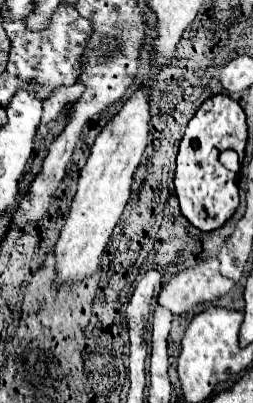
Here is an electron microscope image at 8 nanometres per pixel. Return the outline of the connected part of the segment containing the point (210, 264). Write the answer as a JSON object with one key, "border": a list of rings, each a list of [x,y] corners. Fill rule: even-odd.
{"border":[[[216,256],[202,258],[192,268],[186,268],[172,276],[158,294],[158,304],[166,306],[174,314],[190,312],[200,302],[210,302],[234,288],[234,280],[220,274],[220,262]]]}

